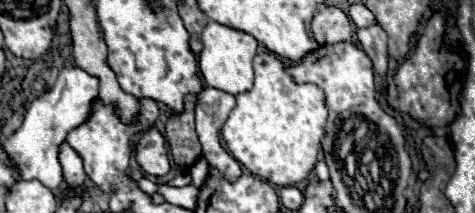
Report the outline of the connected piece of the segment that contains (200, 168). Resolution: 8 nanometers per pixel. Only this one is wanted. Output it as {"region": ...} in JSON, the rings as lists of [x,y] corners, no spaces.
{"region":[[[203,156],[189,168],[189,174],[191,174],[191,178],[193,178],[193,186],[197,186],[197,188],[201,188],[201,184],[205,182],[205,178],[207,178],[207,172],[209,172],[209,164],[207,164],[207,160],[203,160]]]}

